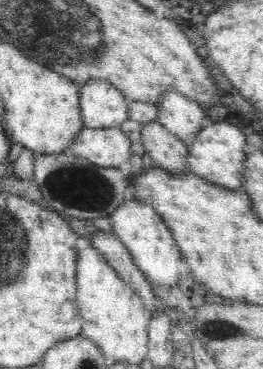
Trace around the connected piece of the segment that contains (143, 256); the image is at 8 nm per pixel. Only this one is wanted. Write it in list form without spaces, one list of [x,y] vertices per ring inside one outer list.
[[[134,198],[123,202],[109,217],[114,236],[128,248],[135,266],[141,270],[148,282],[159,286],[173,286],[177,282],[188,282],[181,261],[180,248],[173,239],[169,227],[150,204],[141,204]]]

